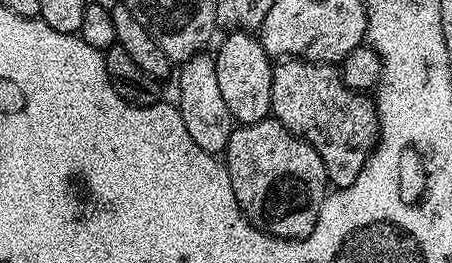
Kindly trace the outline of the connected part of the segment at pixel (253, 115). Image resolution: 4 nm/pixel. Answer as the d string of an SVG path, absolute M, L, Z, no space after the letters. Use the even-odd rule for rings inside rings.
M231 31L219 45L219 54L214 54L218 86L231 112L231 119L239 125L252 125L268 120L271 112L272 58L261 47L258 36L251 31Z

